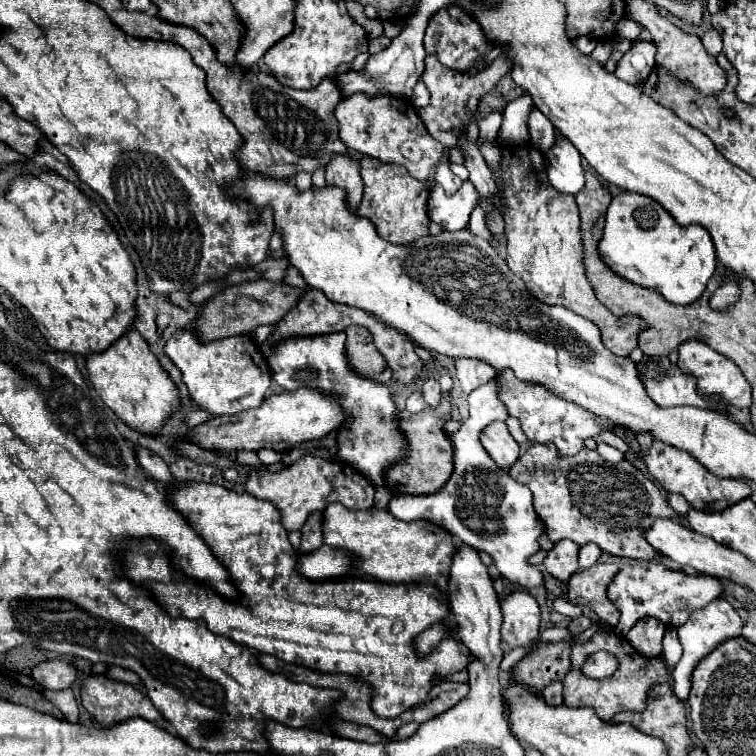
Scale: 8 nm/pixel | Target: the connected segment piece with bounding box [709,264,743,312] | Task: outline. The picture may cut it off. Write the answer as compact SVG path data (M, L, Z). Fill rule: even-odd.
M719 264L717 268L721 268L721 270L719 270L719 276L721 276L723 280L721 280L719 288L715 290L715 294L711 296L709 306L711 306L713 310L725 312L727 308L731 308L731 306L739 300L739 296L741 296L739 278L743 278L743 276L737 274L737 272L733 272L731 268L725 268L723 264Z

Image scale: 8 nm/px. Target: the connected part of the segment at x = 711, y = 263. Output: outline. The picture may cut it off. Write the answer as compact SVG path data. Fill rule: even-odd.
M621 192L613 198L607 216L605 216L605 228L603 236L597 244L601 260L607 264L609 270L613 270L617 276L625 278L631 284L637 284L641 288L651 288L659 292L667 302L671 304L693 304L705 290L709 278L715 272L715 246L711 240L711 234L697 224L691 226L679 226L675 218L653 198L635 194L635 192Z

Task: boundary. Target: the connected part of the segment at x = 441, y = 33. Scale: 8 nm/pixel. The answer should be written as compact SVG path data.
M455 4L441 8L429 20L423 44L425 44L427 54L435 54L439 58L439 62L451 70L461 70L465 66L471 66L475 60L483 58L491 50L491 46L485 42L481 26L463 8L459 8Z

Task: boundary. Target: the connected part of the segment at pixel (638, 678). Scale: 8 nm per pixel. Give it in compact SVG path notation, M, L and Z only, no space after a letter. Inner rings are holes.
M609 634L609 636L593 636L589 642L585 644L575 644L571 648L571 670L565 674L563 684L565 684L565 704L567 706L591 706L595 708L597 716L605 722L609 722L617 710L631 710L631 712L641 712L645 710L645 696L647 696L647 688L651 688L653 684L661 684L669 680L669 672L667 666L663 662L661 656L657 658L647 658L643 654L639 654L625 636L617 636L617 634ZM597 650L607 650L609 654L613 654L619 662L619 668L615 670L613 676L605 678L605 680L591 680L581 672L583 662L587 660L589 654L597 652Z

